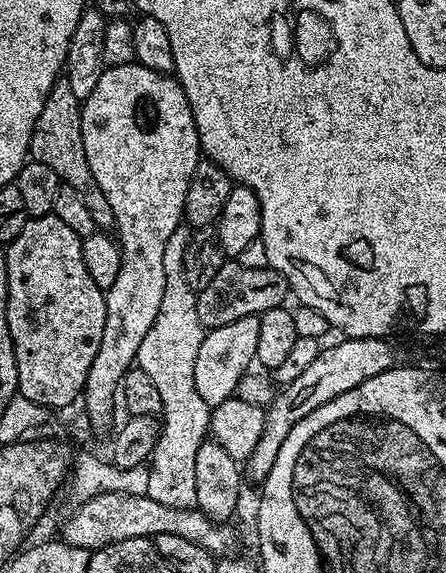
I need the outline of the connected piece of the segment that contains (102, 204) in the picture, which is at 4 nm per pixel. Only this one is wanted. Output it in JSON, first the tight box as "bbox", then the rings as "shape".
{"bbox":[28,80,116,232],"shape":[[[57,80],[54,88],[50,88],[50,96],[46,96],[46,104],[42,104],[42,116],[38,116],[34,124],[28,149],[35,161],[46,164],[46,168],[54,168],[61,183],[75,188],[82,195],[86,208],[90,208],[90,216],[94,216],[94,224],[101,231],[108,232],[115,227],[116,221],[114,212],[110,208],[110,200],[106,200],[106,192],[98,188],[98,180],[94,180],[94,172],[90,172],[90,160],[86,160],[86,148],[82,148],[81,105],[81,98],[74,96],[70,84],[66,80]]]}

